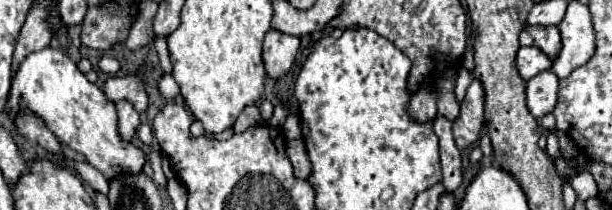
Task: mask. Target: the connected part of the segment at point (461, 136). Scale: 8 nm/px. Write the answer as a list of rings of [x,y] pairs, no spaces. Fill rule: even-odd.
[[[478,78],[468,86],[466,98],[460,104],[460,116],[454,120],[454,140],[458,150],[472,146],[480,138],[480,130],[484,124],[484,88]]]

